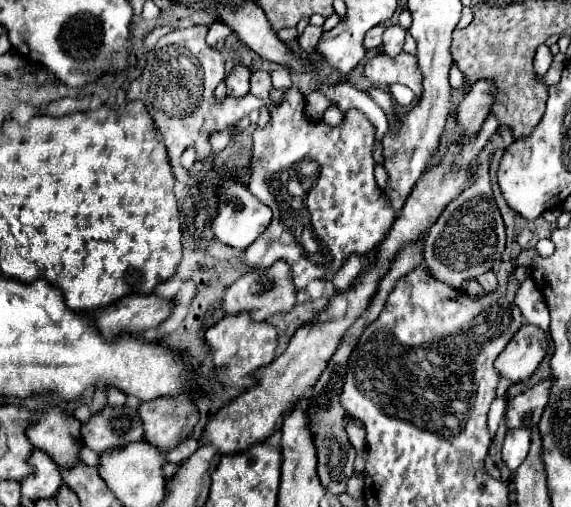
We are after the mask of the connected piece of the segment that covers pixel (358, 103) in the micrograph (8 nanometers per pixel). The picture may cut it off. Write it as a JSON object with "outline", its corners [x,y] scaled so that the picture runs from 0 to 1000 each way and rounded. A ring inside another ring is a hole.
{"outline":[[[564,162],[564,166],[553,166],[553,178],[564,181],[581,205],[588,205],[599,217],[606,217],[606,213],[634,217],[644,233],[651,233],[651,245],[658,245],[658,276],[669,280],[669,268],[680,256],[676,225],[648,189],[641,189],[634,178],[613,170],[609,162],[595,162],[595,166]]]}

